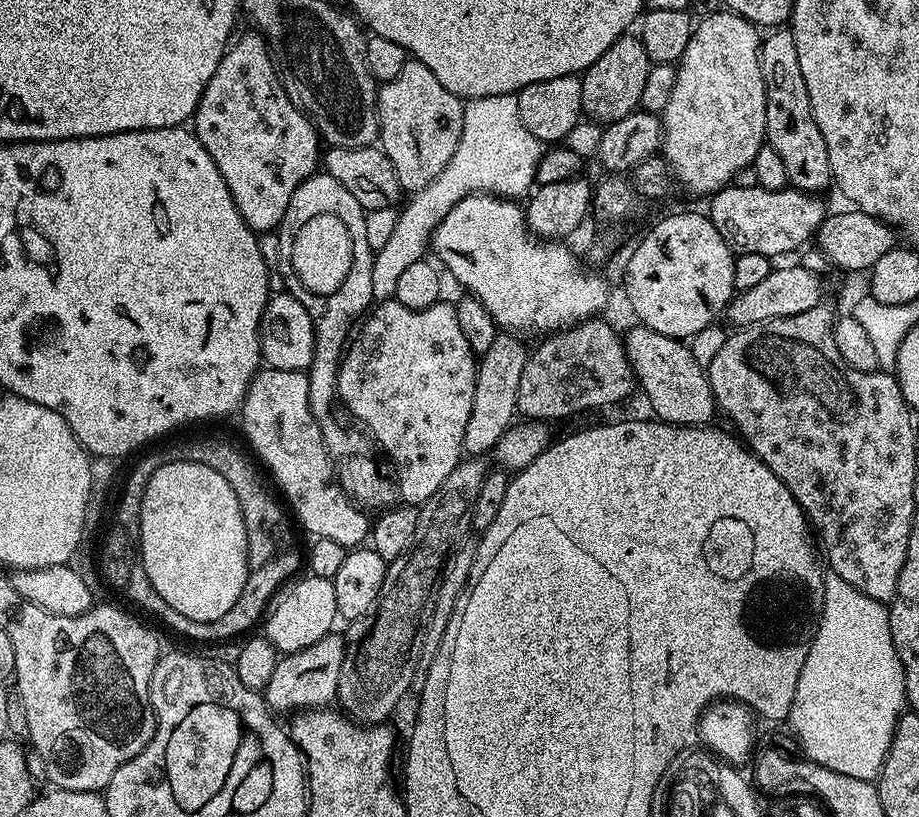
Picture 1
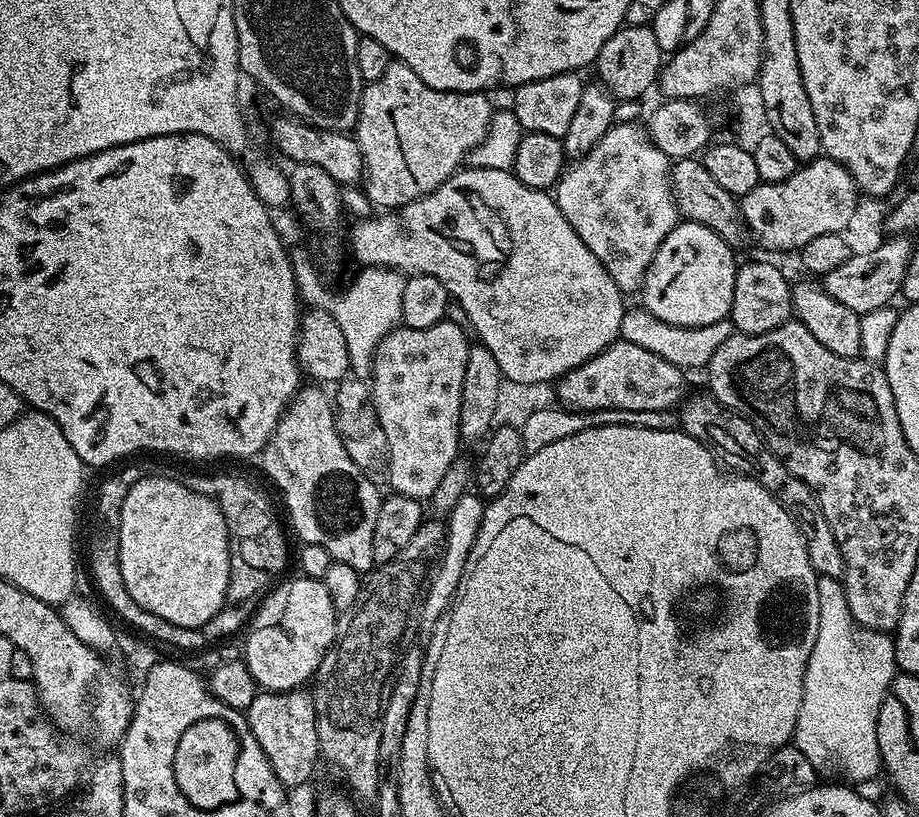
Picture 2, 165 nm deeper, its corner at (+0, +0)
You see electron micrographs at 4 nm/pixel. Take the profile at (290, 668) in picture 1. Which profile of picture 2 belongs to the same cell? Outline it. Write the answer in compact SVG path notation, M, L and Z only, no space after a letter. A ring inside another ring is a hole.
M260 690L257 691L254 702L250 702L246 715L250 730L254 738L258 738L258 746L262 746L262 754L266 754L278 782L282 782L288 790L306 783L316 768L316 760L318 764L321 759L316 711L311 695L304 690L294 692Z

